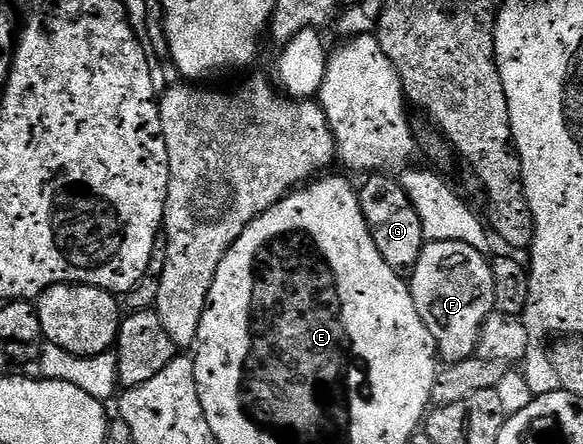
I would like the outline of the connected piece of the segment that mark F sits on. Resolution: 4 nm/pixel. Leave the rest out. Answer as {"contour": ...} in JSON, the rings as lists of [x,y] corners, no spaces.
{"contour":[[[457,241],[428,242],[415,270],[410,272],[409,286],[413,305],[433,333],[435,350],[444,364],[465,361],[476,354],[479,331],[495,311],[493,273],[488,256],[476,247]]]}

